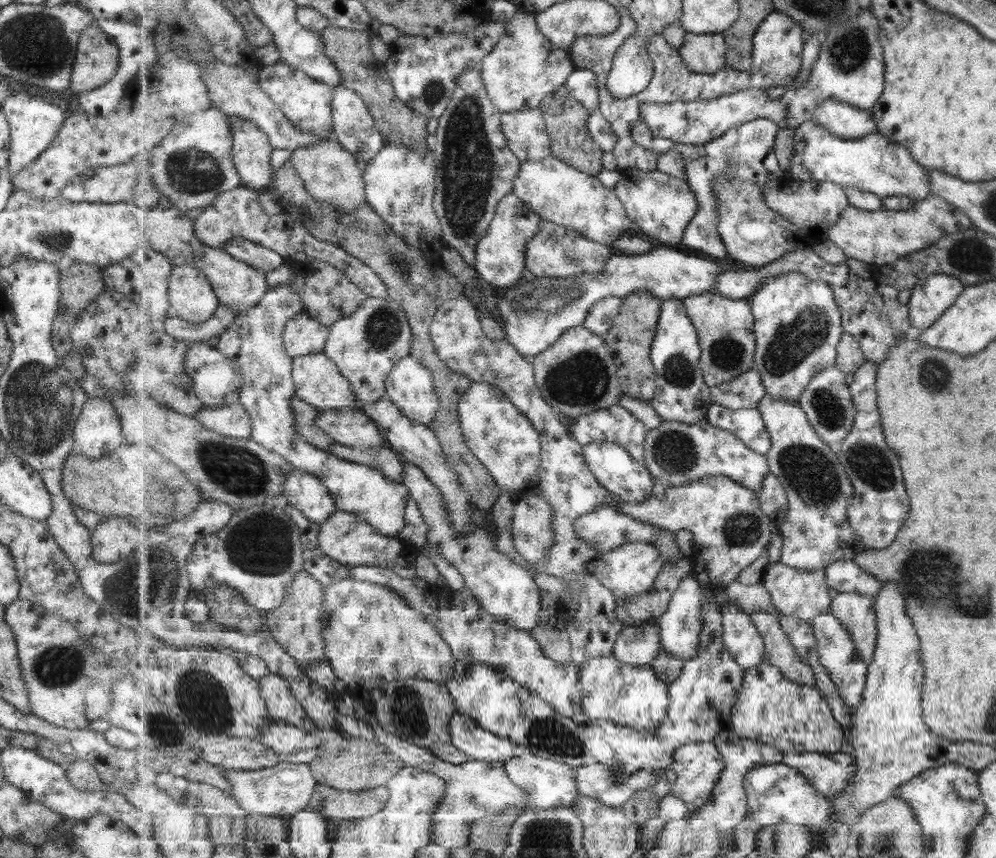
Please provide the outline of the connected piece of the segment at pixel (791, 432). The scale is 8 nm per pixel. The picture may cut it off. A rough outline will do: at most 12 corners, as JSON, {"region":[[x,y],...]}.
{"region":[[769,393],[770,472],[787,490],[781,561],[804,571],[866,546],[837,449]]}

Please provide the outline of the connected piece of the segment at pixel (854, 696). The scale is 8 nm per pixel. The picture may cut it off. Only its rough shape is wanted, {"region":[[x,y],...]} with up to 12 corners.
{"region":[[833,613],[811,622],[821,664],[855,711],[868,663]]}

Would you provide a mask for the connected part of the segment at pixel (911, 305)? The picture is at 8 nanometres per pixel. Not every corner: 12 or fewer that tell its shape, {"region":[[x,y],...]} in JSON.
{"region":[[945,273],[927,277],[907,303],[912,326],[927,330],[963,287]]}

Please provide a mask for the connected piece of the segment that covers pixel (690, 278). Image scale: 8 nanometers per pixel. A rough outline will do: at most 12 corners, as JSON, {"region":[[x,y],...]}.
{"region":[[660,245],[601,273],[522,281],[497,310],[532,359],[593,306],[645,288],[662,302],[713,291],[721,266]]}

